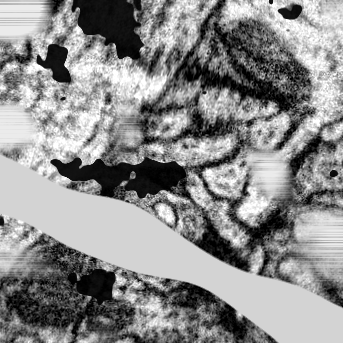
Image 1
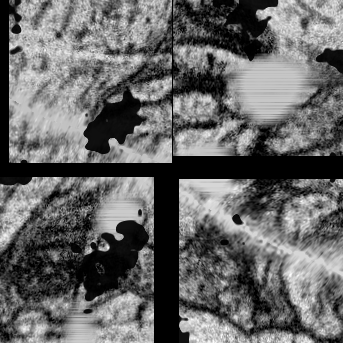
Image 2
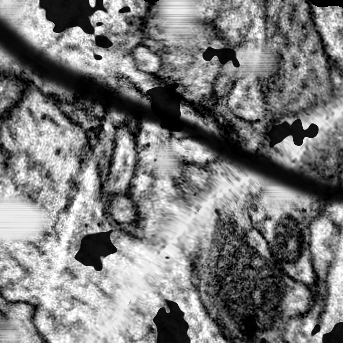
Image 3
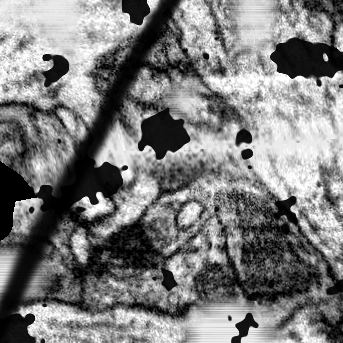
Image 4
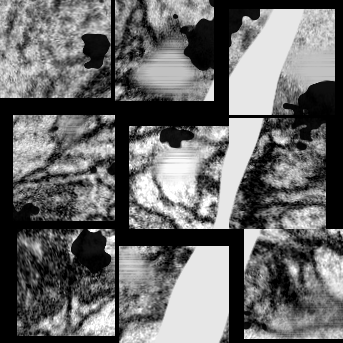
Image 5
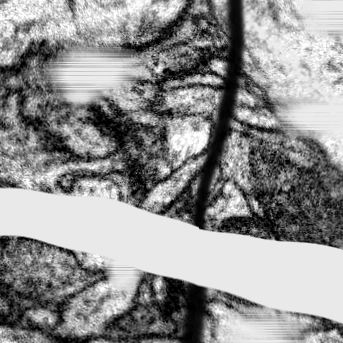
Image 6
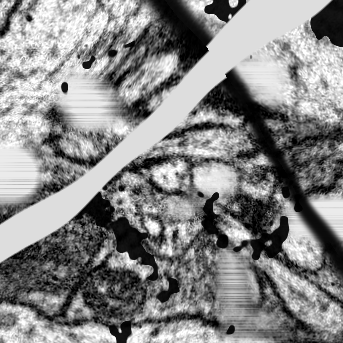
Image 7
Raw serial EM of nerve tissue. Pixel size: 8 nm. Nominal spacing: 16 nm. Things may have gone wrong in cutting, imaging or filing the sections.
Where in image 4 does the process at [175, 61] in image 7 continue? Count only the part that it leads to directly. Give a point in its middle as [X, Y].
[198, 108]

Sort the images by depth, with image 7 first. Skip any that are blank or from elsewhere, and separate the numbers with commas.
7, 6, 5, 2, 3, 1, 4

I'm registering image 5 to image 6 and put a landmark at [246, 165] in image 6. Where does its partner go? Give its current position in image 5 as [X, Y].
[79, 203]

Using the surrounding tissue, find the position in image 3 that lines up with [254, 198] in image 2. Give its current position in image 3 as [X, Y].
[217, 125]

